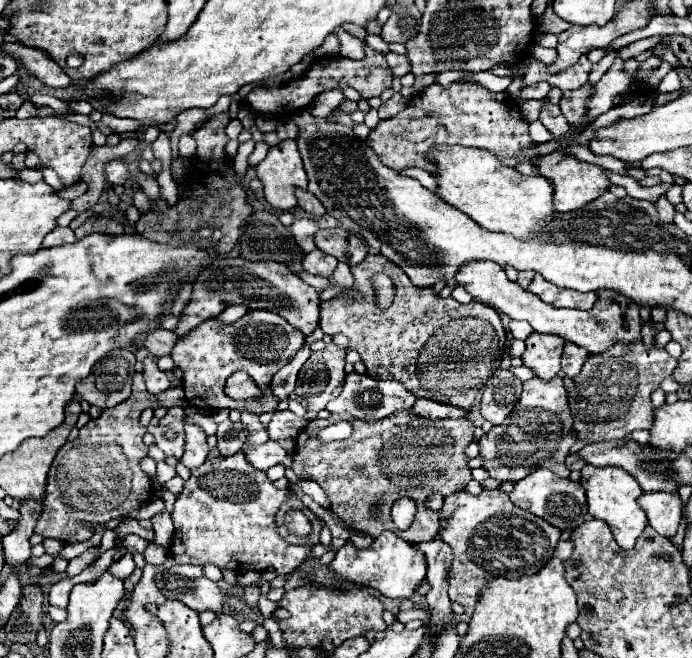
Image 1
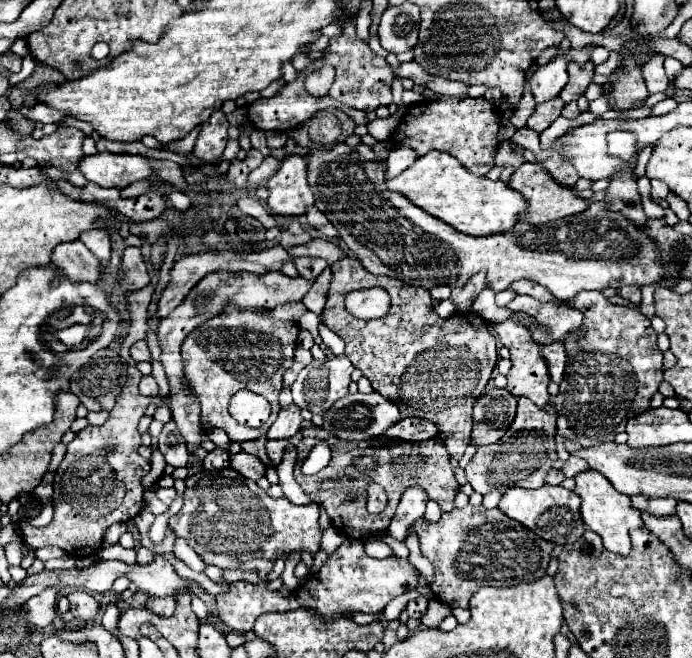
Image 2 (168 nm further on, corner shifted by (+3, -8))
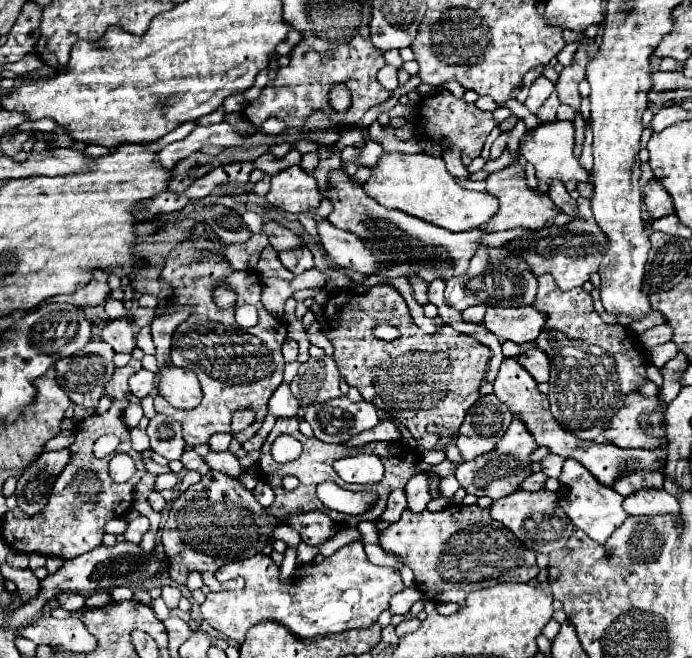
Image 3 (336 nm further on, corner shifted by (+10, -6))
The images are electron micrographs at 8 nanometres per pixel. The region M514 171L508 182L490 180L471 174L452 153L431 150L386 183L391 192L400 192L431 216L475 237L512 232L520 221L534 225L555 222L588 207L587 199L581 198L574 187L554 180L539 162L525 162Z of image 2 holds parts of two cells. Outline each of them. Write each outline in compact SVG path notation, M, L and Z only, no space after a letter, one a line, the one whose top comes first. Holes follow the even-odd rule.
M439 150L418 156L412 166L395 178L386 179L386 183L391 192L400 192L431 216L469 236L487 237L512 232L520 222L519 215L528 207L525 197L513 190L508 182L471 174L452 153Z
M525 162L514 171L508 184L513 190L523 195L528 203L527 211L519 215L520 221L534 225L547 224L572 216L572 214L579 214L588 207L587 199L581 198L574 187L560 184L554 180L553 176L549 175L549 172L539 162Z

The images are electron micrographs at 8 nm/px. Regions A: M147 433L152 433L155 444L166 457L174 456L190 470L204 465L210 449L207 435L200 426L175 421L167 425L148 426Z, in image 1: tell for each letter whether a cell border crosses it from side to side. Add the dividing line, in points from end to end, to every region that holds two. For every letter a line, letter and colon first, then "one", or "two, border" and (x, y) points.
A: two, border (185, 424), (183, 452), (180, 460)

